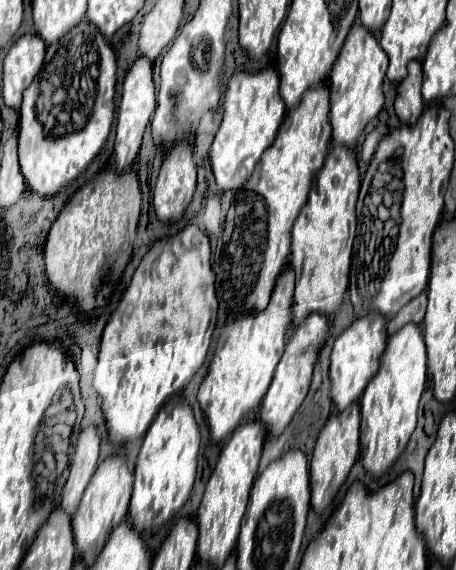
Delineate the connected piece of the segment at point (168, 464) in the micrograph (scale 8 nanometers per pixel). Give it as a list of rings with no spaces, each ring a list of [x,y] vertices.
[[[173,396],[149,426],[135,462],[133,496],[129,504],[129,518],[135,530],[143,532],[153,526],[163,526],[185,504],[197,474],[197,452],[199,428],[193,410],[185,398]]]

